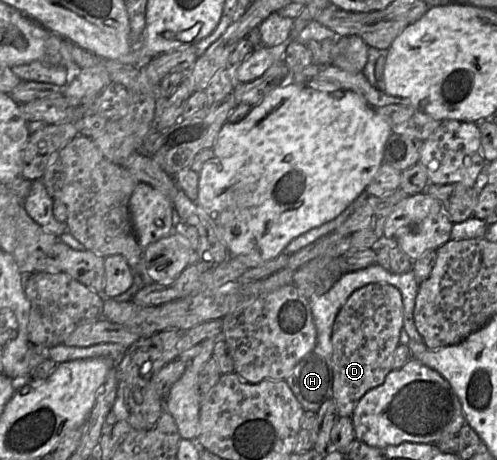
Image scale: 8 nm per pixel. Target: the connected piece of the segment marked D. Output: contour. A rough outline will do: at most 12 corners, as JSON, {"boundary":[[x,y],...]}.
{"boundary":[[353,292],[332,330],[333,399],[352,418],[400,344],[403,300]]}

